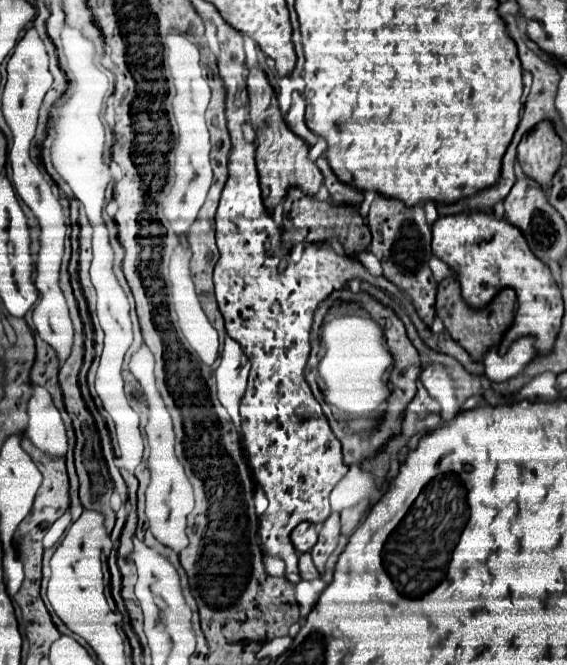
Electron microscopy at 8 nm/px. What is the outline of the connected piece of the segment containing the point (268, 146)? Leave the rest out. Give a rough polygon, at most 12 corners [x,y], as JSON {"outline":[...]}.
{"outline":[[259,67],[249,71],[249,121],[267,211],[291,187],[317,195],[323,175],[283,121]]}

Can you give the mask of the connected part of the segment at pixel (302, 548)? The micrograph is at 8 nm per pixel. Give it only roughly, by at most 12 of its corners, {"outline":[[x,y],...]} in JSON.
{"outline":[[299,523],[291,541],[297,553],[307,553],[317,543],[313,523]]}

